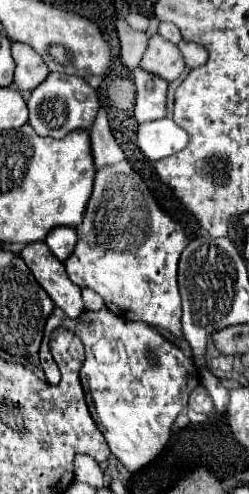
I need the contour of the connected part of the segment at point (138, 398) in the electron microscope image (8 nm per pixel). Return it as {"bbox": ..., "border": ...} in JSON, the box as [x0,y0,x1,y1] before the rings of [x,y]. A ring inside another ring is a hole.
{"bbox":[39,308,199,472],"border":[[[55,308],[53,314],[49,316],[49,320],[47,320],[45,334],[43,334],[43,342],[41,342],[41,350],[39,350],[41,368],[43,368],[45,376],[47,376],[47,382],[51,382],[51,384],[59,384],[59,368],[57,368],[57,364],[55,364],[51,352],[49,352],[47,342],[49,342],[49,334],[57,326],[63,326],[63,328],[71,330],[73,334],[77,334],[81,338],[83,346],[85,346],[85,360],[79,373],[80,380],[91,417],[101,430],[103,436],[105,436],[105,440],[107,440],[107,444],[111,448],[111,454],[129,472],[141,470],[143,466],[147,466],[149,462],[153,462],[159,456],[159,452],[165,448],[165,444],[169,442],[171,426],[173,426],[177,414],[187,406],[189,394],[199,384],[197,370],[193,368],[193,372],[191,372],[191,368],[185,366],[187,364],[187,358],[181,352],[181,348],[175,346],[173,342],[169,342],[167,338],[163,338],[149,324],[123,320],[123,318],[115,316],[113,312],[109,312],[107,308],[101,308],[97,312],[85,310],[85,312],[81,312],[79,318],[71,320],[71,318],[67,318],[67,314],[63,314],[59,308]],[[149,350],[157,356],[157,362],[155,364],[147,356]]]}

